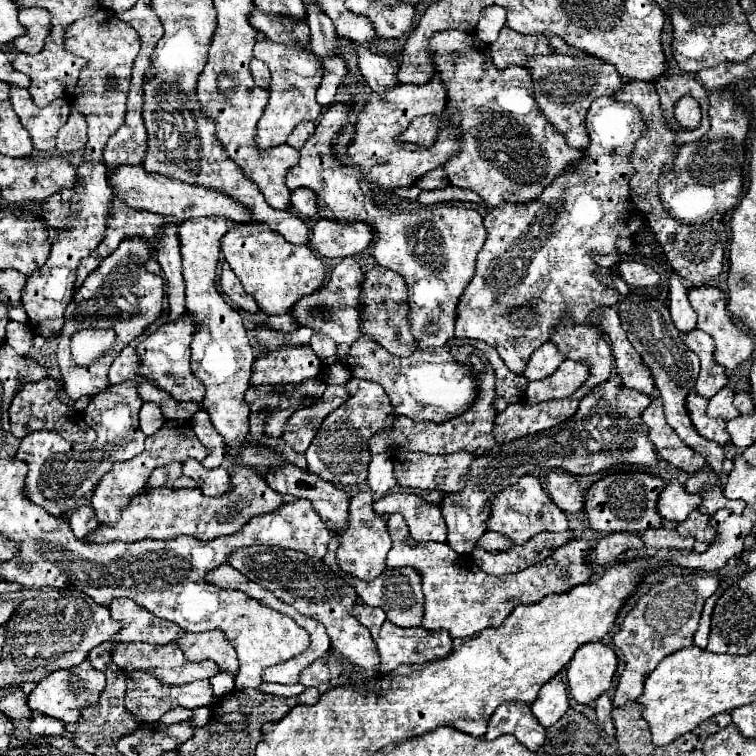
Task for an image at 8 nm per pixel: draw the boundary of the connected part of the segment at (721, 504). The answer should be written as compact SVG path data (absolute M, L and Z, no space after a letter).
M698 471L694 473L684 489L688 493L698 493L702 497L702 505L698 507L706 515L714 515L718 509L728 509L728 499L722 495L722 481L714 471Z

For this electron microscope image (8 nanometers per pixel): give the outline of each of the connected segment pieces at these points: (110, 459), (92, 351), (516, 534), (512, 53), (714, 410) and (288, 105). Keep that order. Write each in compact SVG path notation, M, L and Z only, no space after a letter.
M136 381L112 385L108 391L92 397L82 415L82 419L88 425L92 423L94 431L98 433L98 439L92 445L68 443L52 431L36 431L20 441L16 459L28 463L24 495L28 495L34 505L44 507L50 515L56 517L62 513L66 515L70 507L80 507L90 497L102 475L112 469L112 463L128 461L144 451L144 433L138 427L138 413L144 405L144 399L140 399L136 387Z
M82 329L72 337L72 357L80 367L104 355L116 341L112 329Z
M524 475L516 485L508 487L506 491L498 493L492 499L492 513L490 513L486 527L490 531L498 531L500 535L512 539L514 545L524 545L526 541L530 541L534 535L538 535L542 531L550 531L550 533L566 531L568 519L566 519L564 511L560 507L556 507L552 503L552 499L542 491L540 481L532 475Z
M504 27L500 31L500 37L490 45L492 61L500 69L510 67L510 65L528 67L526 65L528 57L550 55L550 53L554 53L554 49L550 47L550 43L546 39L534 37L534 35L520 35L516 31L512 31L510 27Z
M724 387L720 389L708 403L708 415L710 417L722 417L722 419L732 419L732 417L738 417L738 409L732 405L732 397L734 397L734 391Z
M270 39L258 41L254 45L254 57L266 63L270 69L270 101L264 109L264 115L258 121L256 129L256 145L260 149L278 147L288 141L288 135L302 121L316 121L322 115L322 107L316 103L316 87L320 87L322 79L322 63L320 57L312 53L310 47L300 45L282 45Z

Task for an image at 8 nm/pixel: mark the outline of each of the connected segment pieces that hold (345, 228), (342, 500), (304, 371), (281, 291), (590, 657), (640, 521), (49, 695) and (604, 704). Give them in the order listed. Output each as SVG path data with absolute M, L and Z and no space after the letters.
M318 219L312 227L308 247L320 257L348 257L366 251L372 243L372 229L364 223L340 223Z
M292 463L290 465L282 465L282 467L276 467L272 473L266 475L266 483L276 491L276 493L282 493L282 495L292 495L292 497L298 497L298 499L308 499L312 501L312 507L316 507L316 511L320 513L322 521L326 523L328 529L344 529L348 525L348 505L350 505L350 497L348 493L344 493L342 489L334 487L332 483L308 473L308 471L302 471L298 467L294 467Z
M284 347L284 351L272 351L272 355L264 355L260 351L256 361L252 363L252 379L250 385L286 385L286 383L300 383L308 377L316 377L320 373L322 361L316 357L312 347Z
M242 223L230 229L222 239L222 255L242 281L246 293L258 301L266 315L288 313L298 299L320 289L326 277L320 257L316 257L306 245L288 243L264 223Z
M604 643L582 645L568 663L570 695L580 705L592 705L612 687L616 667L618 657Z
M642 471L612 473L592 483L590 489L586 491L586 513L592 529L600 533L616 533L616 531L642 533L646 529L660 527L662 517L656 511L656 503L664 485L666 485L664 479Z
M84 661L78 667L62 669L62 671L56 671L52 675L48 675L46 679L42 679L36 685L36 689L30 693L28 707L32 711L42 713L42 715L54 717L62 723L74 723L76 719L80 719L80 707L92 705L92 703L98 701L100 691L104 689L104 685L106 685L106 677L98 669L94 669L90 661Z
M602 695L598 701L596 701L596 715L598 717L610 717L610 711L612 711L612 699L608 695Z

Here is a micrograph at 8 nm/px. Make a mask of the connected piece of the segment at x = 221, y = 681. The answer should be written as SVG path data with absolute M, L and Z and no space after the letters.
M220 671L216 677L210 679L210 685L214 689L214 695L222 697L222 695L234 691L234 677L228 675L228 673L224 673L224 671Z

